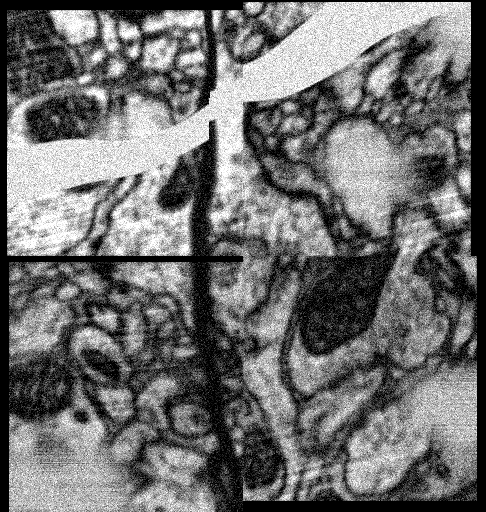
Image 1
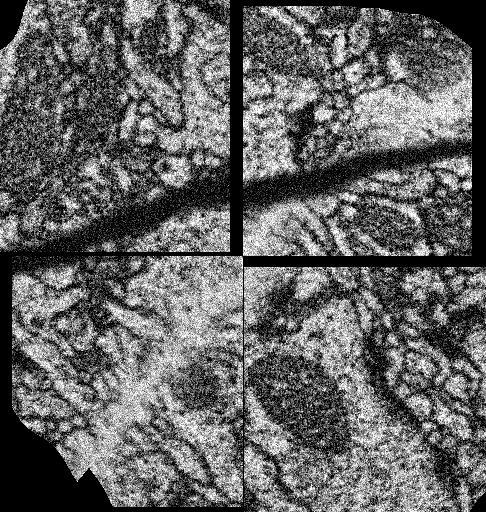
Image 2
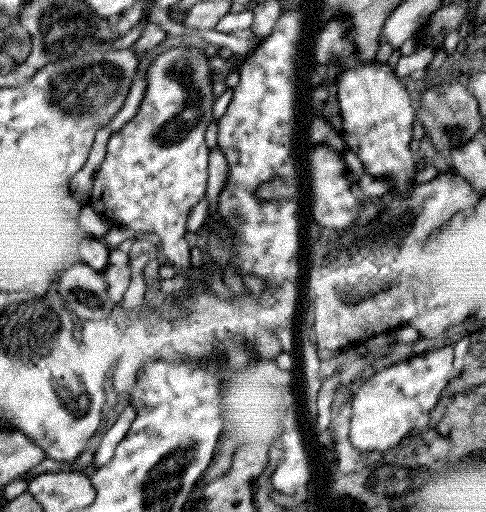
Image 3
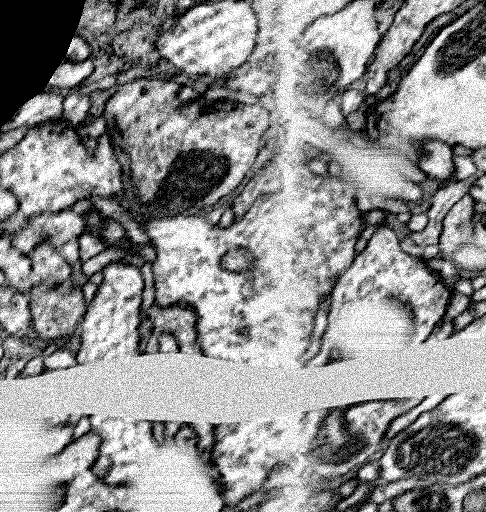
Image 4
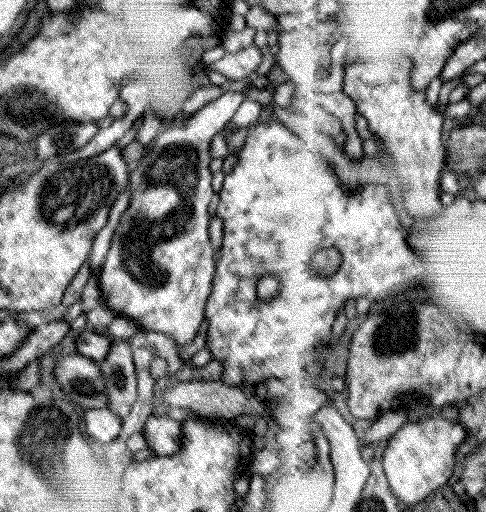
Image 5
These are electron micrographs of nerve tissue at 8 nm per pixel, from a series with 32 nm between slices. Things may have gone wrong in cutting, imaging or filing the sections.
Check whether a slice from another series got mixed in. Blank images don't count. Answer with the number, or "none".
2

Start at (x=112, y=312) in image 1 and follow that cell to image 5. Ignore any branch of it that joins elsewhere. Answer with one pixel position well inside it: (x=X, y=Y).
(x=92, y=345)

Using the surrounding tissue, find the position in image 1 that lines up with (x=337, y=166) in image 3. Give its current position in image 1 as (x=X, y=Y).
(x=321, y=207)

